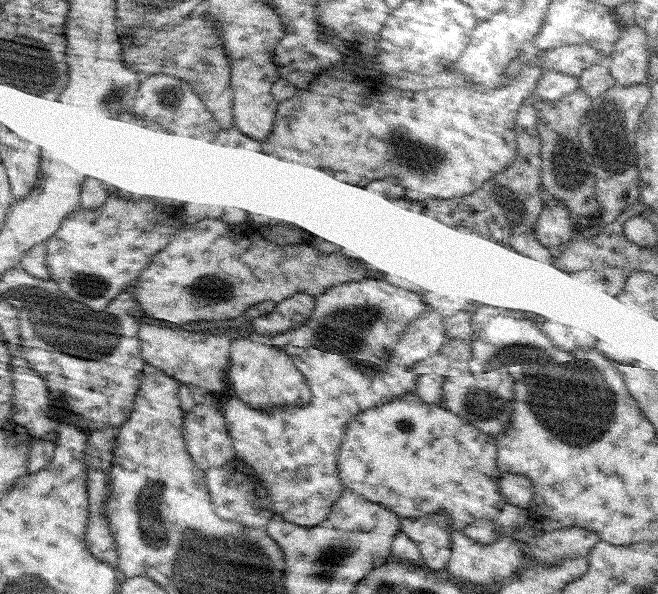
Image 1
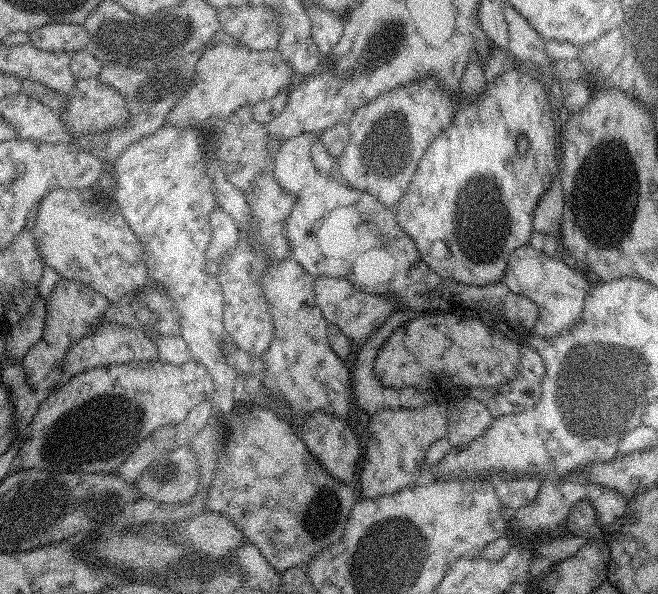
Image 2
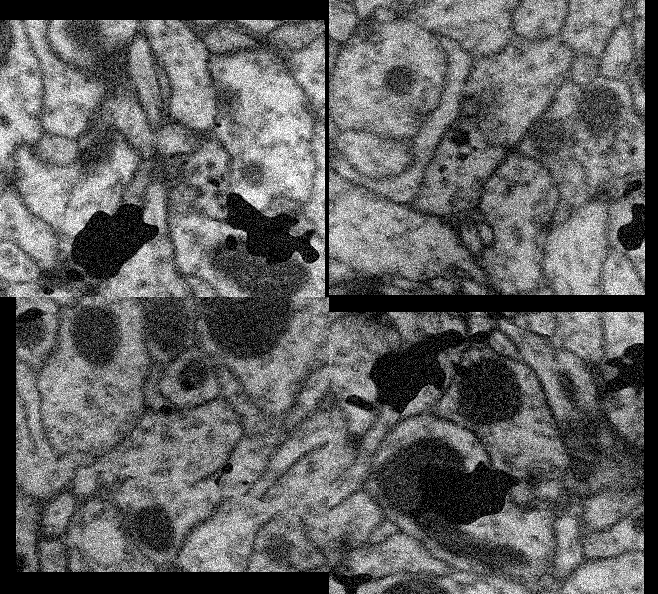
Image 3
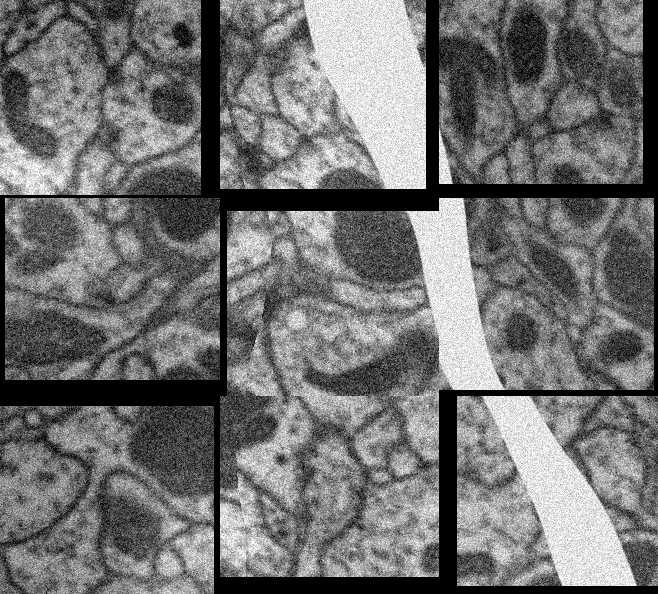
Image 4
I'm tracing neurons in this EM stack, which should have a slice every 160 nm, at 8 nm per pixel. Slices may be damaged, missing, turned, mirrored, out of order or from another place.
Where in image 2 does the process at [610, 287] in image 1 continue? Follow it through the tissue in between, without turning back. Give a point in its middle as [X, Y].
[327, 27]

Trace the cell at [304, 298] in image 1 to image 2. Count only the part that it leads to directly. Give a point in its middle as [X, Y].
[359, 312]

